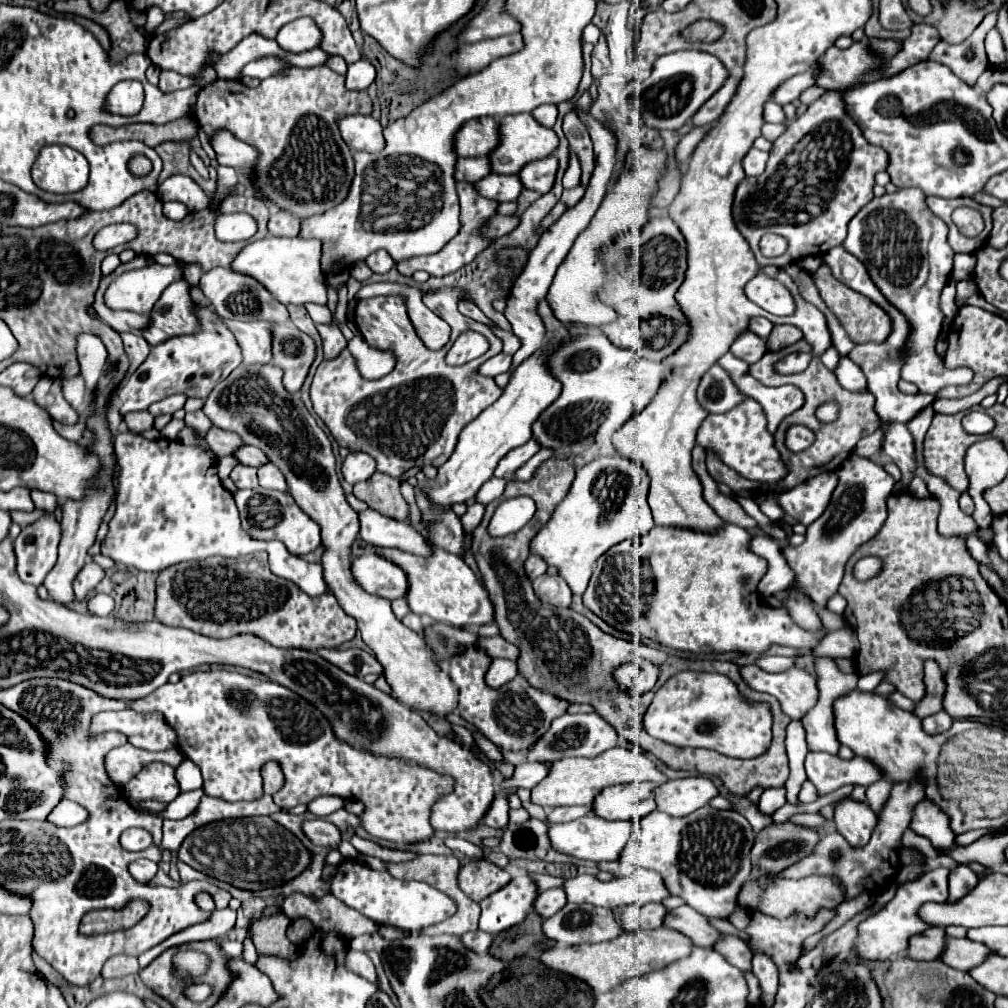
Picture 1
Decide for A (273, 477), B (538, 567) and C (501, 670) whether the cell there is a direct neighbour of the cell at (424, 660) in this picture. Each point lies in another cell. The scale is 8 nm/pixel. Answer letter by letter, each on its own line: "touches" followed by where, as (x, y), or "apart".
A: touches (282, 473)
B: apart
C: apart

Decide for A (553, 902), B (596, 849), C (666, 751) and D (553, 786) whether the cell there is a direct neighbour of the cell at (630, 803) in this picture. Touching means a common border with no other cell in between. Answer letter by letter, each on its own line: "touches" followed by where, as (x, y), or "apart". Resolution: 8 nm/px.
A: apart
B: touches (612, 819)
C: apart
D: touches (620, 784)

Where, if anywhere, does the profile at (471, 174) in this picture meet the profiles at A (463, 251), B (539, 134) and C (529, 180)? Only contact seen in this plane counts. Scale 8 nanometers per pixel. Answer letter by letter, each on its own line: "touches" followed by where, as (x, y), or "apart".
A: touches (466, 180)
B: touches (490, 163)
C: apart

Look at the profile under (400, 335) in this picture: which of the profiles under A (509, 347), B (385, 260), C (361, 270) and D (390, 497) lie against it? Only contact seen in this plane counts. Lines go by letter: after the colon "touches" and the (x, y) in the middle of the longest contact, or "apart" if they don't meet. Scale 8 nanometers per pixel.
A: touches (498, 337)
B: apart
C: apart
D: touches (387, 474)

